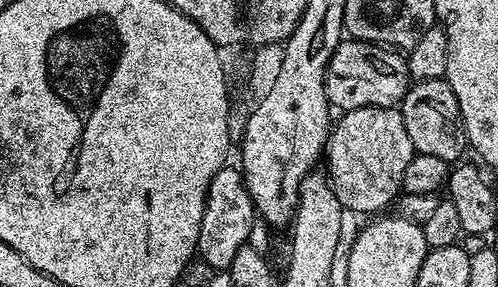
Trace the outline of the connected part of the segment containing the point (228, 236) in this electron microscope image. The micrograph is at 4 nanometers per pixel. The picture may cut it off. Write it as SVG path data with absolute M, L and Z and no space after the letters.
M223 166L212 178L206 195L204 214L200 222L200 238L198 239L197 255L202 256L210 270L229 270L232 258L251 239L250 231L254 228L256 213L254 203L246 189L246 180L242 176L241 167Z

